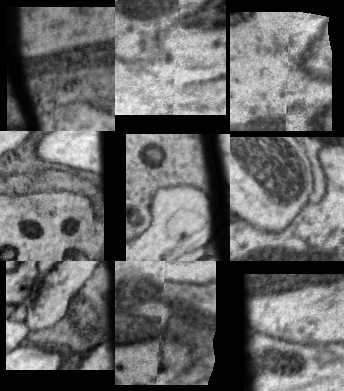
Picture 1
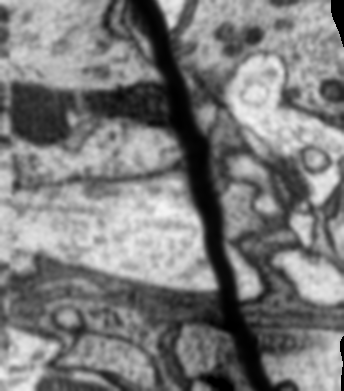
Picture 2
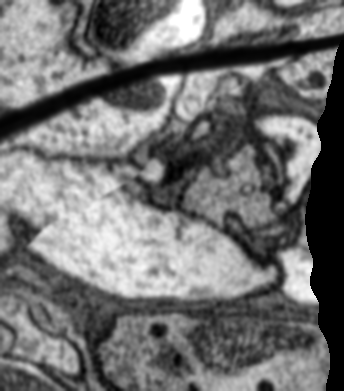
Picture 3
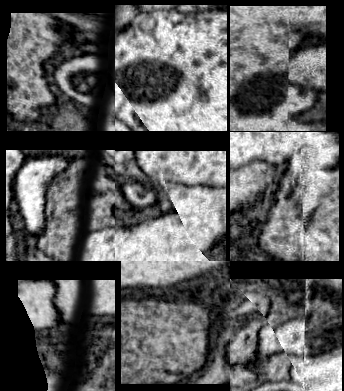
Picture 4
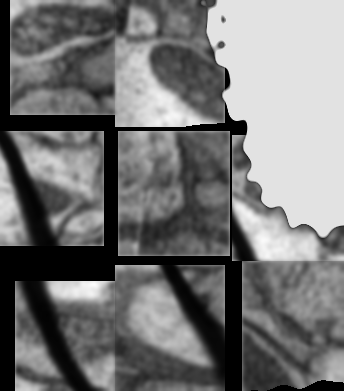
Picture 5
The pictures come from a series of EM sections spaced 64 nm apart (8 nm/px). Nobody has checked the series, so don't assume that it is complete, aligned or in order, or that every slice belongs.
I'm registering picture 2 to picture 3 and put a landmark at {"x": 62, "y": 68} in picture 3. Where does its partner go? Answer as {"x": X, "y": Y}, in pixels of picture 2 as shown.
{"x": 82, "y": 50}

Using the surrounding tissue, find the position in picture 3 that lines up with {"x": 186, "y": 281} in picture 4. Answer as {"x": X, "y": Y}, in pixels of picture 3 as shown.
{"x": 100, "y": 291}

